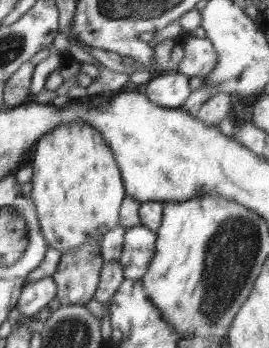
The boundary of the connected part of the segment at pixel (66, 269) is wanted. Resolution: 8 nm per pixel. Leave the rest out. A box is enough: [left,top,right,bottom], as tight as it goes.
[36,241,103,322]

